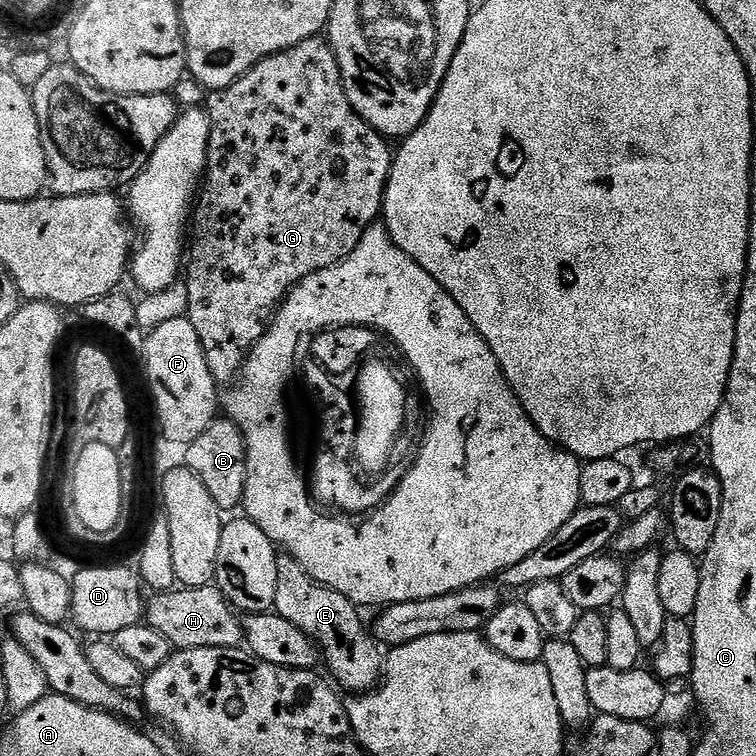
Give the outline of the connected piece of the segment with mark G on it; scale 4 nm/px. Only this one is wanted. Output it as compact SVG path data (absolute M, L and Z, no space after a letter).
M324 38L298 42L298 46L259 60L249 72L238 77L228 88L213 91L209 96L212 97L209 98L208 104L206 103L206 111L212 129L208 143L206 179L198 193L198 203L194 208L194 223L190 228L190 259L186 264L186 276L188 272L186 319L194 326L194 330L198 330L198 338L202 342L202 350L206 354L210 374L216 379L217 385L228 386L239 377L248 353L264 337L265 330L268 329L280 305L284 303L288 291L298 282L302 282L302 278L318 270L326 270L326 266L334 266L342 258L346 258L346 254L350 254L350 250L358 246L364 231L377 223L384 206L384 191L388 185L388 175L392 173L394 152L391 147L388 149L389 141L379 132L374 131L350 106L344 93L344 83L336 55L332 45Z

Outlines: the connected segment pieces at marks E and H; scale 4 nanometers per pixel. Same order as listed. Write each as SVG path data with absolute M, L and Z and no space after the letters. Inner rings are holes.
M287 554L277 555L276 565L278 586L275 615L286 618L286 622L294 622L294 626L298 626L302 634L320 645L323 663L326 668L328 664L332 671L331 679L345 693L371 693L382 680L382 648L374 639L373 633L364 629L364 620L360 617L361 609L353 600L346 598L346 594L338 594L338 590L330 590L325 584L310 578L310 574L306 574L306 570L298 566L294 557Z
M215 583L197 588L180 586L151 598L153 600L149 599L146 604L146 622L154 630L158 630L158 634L169 639L173 649L238 648L245 643L241 617Z

